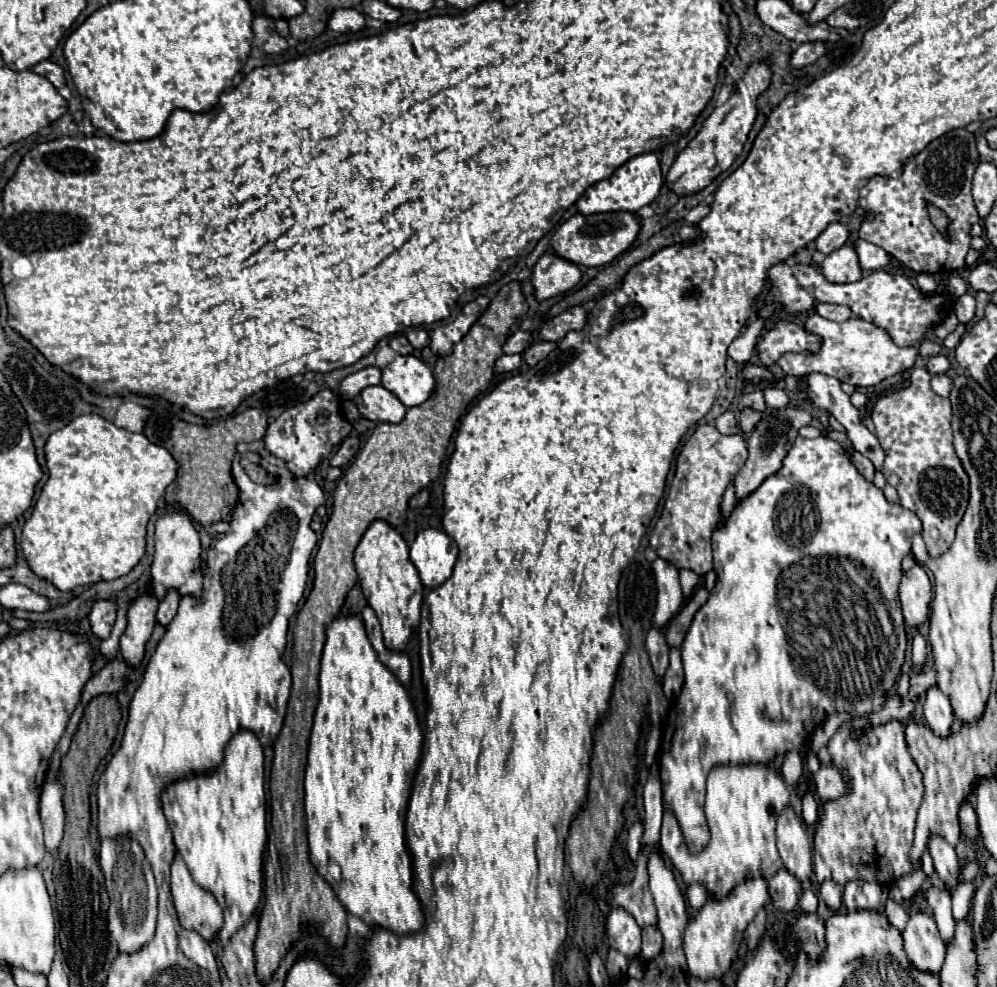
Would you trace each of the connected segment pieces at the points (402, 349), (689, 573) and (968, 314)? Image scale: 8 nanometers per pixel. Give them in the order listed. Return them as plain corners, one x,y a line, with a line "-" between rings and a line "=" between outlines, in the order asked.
397,334
389,340
389,346
397,352
397,354
413,354
415,348
409,344
409,340
405,338
405,334
=
681,570
681,588
685,598
689,598
699,584
701,584
699,574
693,574
693,570
=
969,292
963,294
963,296
959,298
959,302
955,304
955,314
957,314
957,318
959,318
961,324
971,322
971,318
973,318
973,314
975,314
975,296
969,294

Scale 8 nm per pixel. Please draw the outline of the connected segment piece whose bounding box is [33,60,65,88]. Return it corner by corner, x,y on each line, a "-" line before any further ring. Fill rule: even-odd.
43,60
43,62
39,62
37,66
33,66
33,72
45,76
55,88
61,88
61,86
65,84
65,78
63,78
63,70
61,70
61,66
57,66
57,64
51,62
51,60

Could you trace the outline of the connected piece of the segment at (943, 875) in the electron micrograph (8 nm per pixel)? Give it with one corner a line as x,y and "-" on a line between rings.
931,836
929,852
933,856
933,864
935,864
939,878
949,886
949,892
953,892
959,884
959,874
961,874
961,866
955,854
955,848
949,842
945,842
945,838

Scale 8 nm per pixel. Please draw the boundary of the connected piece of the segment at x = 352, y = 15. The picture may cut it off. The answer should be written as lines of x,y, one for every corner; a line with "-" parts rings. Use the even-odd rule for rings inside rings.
345,8
345,10
335,10
333,16
329,18
329,28
335,32
357,32
365,28
365,14
361,14
355,8

